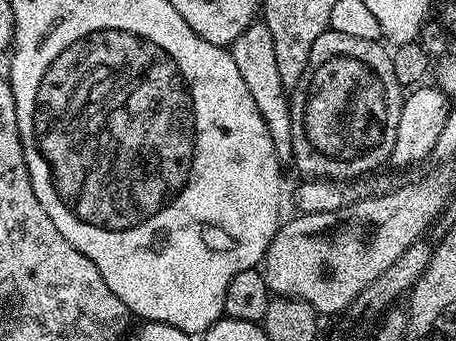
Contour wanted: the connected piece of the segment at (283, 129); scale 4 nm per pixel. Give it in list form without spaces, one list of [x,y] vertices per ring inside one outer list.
[[[255,22],[235,38],[231,45],[235,58],[235,66],[243,77],[251,98],[255,98],[255,106],[259,106],[259,114],[263,114],[263,122],[267,122],[267,130],[271,134],[271,142],[275,142],[275,154],[282,166],[293,164],[293,119],[291,118],[290,93],[283,86],[283,78],[279,78],[279,66],[275,63],[275,42],[271,39],[271,30],[267,30],[264,22]]]

